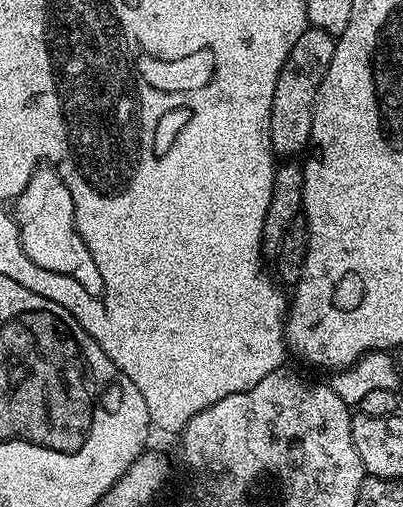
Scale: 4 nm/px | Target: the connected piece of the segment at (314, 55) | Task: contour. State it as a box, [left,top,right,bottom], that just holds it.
[270,26,335,157]

